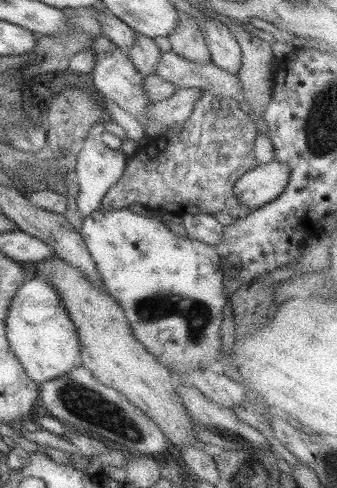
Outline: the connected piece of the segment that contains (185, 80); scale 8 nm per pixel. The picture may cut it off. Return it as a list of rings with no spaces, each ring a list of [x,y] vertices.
[[[172,50],[160,56],[152,73],[174,83],[180,89],[198,87],[210,90],[218,96],[230,96],[238,103],[246,101],[237,74],[217,67],[212,62],[198,63],[186,60]]]

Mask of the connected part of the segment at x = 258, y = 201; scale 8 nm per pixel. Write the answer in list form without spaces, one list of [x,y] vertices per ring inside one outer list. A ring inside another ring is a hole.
[[[274,160],[245,172],[234,186],[234,195],[251,210],[269,204],[286,188],[290,167]]]

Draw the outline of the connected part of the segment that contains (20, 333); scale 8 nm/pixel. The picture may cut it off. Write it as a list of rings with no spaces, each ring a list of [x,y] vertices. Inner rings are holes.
[[[34,278],[20,286],[10,300],[4,323],[6,337],[16,359],[22,363],[26,374],[39,385],[81,366],[78,331],[60,299],[60,293],[45,278]]]

